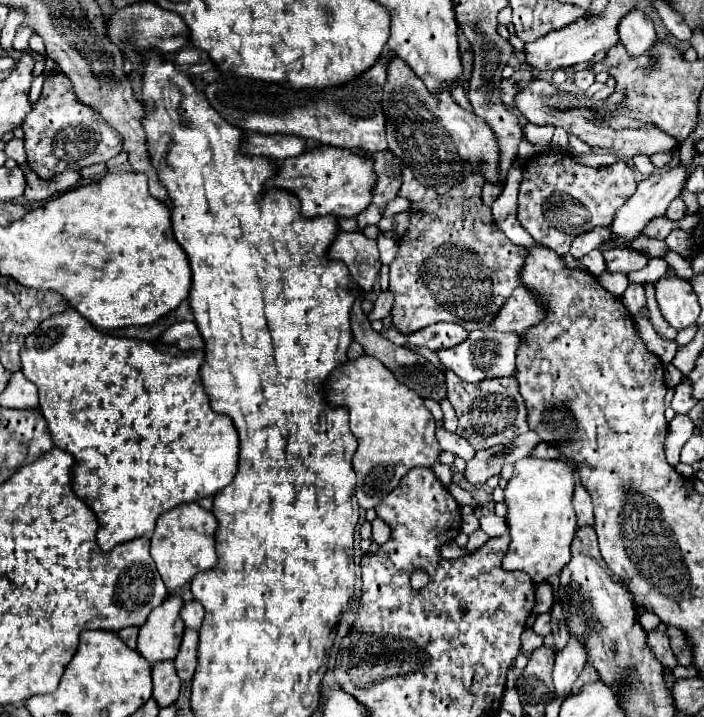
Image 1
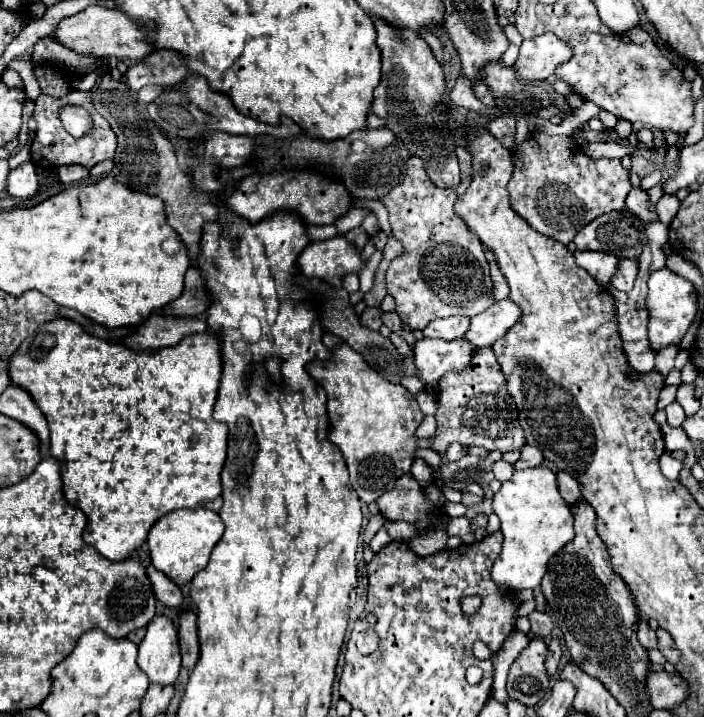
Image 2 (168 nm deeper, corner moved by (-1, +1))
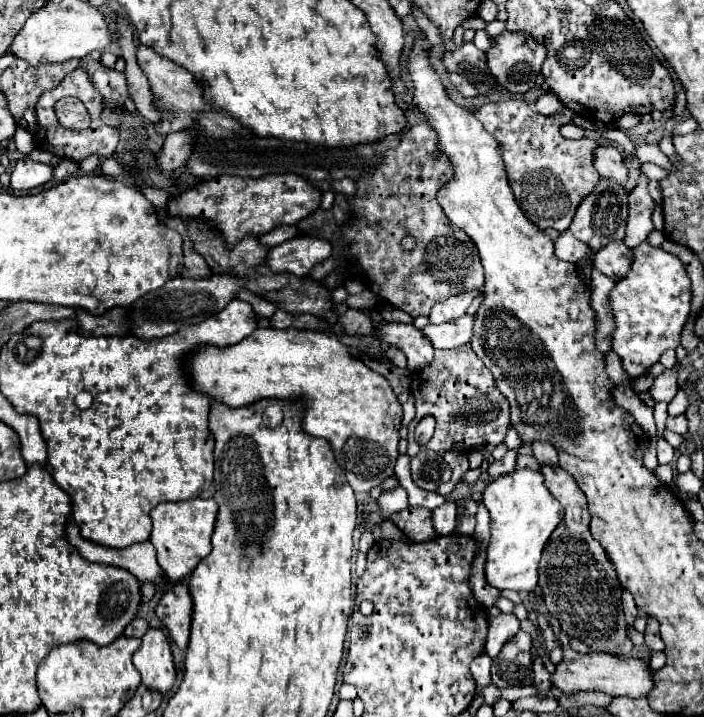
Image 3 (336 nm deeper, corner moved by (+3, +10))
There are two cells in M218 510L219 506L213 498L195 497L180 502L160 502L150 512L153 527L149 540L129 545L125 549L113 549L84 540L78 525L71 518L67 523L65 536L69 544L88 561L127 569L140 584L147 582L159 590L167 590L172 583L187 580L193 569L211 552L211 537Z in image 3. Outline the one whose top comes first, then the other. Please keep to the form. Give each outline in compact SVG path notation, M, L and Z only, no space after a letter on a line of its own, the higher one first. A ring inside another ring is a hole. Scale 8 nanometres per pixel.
M195 497L180 502L160 502L150 518L152 531L149 541L157 555L157 561L171 583L187 580L193 569L211 552L211 537L217 521L219 506L213 498Z
M71 518L67 523L65 536L69 544L88 561L127 569L140 584L147 582L159 590L167 590L172 584L158 564L155 549L149 540L129 545L125 549L97 545L94 541L84 540L84 537L81 537L78 525Z

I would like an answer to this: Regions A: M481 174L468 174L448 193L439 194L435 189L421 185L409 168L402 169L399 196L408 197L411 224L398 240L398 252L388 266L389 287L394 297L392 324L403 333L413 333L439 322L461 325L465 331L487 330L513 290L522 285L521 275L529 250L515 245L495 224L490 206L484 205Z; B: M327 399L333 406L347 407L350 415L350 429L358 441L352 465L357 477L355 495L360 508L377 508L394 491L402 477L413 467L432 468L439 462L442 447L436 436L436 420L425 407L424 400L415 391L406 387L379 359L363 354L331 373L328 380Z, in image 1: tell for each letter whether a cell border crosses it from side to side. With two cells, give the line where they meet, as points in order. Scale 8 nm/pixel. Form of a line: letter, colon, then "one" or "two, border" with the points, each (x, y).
A: one
B: one

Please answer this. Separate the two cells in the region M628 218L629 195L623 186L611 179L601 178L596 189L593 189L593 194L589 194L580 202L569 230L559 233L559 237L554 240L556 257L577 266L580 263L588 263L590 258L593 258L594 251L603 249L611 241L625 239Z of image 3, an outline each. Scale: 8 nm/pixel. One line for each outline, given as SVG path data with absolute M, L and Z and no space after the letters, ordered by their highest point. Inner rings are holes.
M601 178L596 189L593 189L593 194L589 194L580 202L569 230L576 240L583 241L594 251L599 251L611 241L625 239L628 218L629 195L626 194L623 186L611 179Z
M570 230L559 233L559 237L554 240L554 245L556 257L577 266L580 263L588 263L595 254L594 250L589 248L589 245L576 240Z

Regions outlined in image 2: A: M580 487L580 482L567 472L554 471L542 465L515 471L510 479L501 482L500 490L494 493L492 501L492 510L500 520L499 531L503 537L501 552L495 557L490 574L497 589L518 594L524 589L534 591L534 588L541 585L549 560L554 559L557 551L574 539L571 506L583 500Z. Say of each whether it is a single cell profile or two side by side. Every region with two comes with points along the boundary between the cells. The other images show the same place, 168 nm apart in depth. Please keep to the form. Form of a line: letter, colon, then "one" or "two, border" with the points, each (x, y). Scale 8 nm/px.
A: two, border (555, 471), (557, 490), (570, 506)

